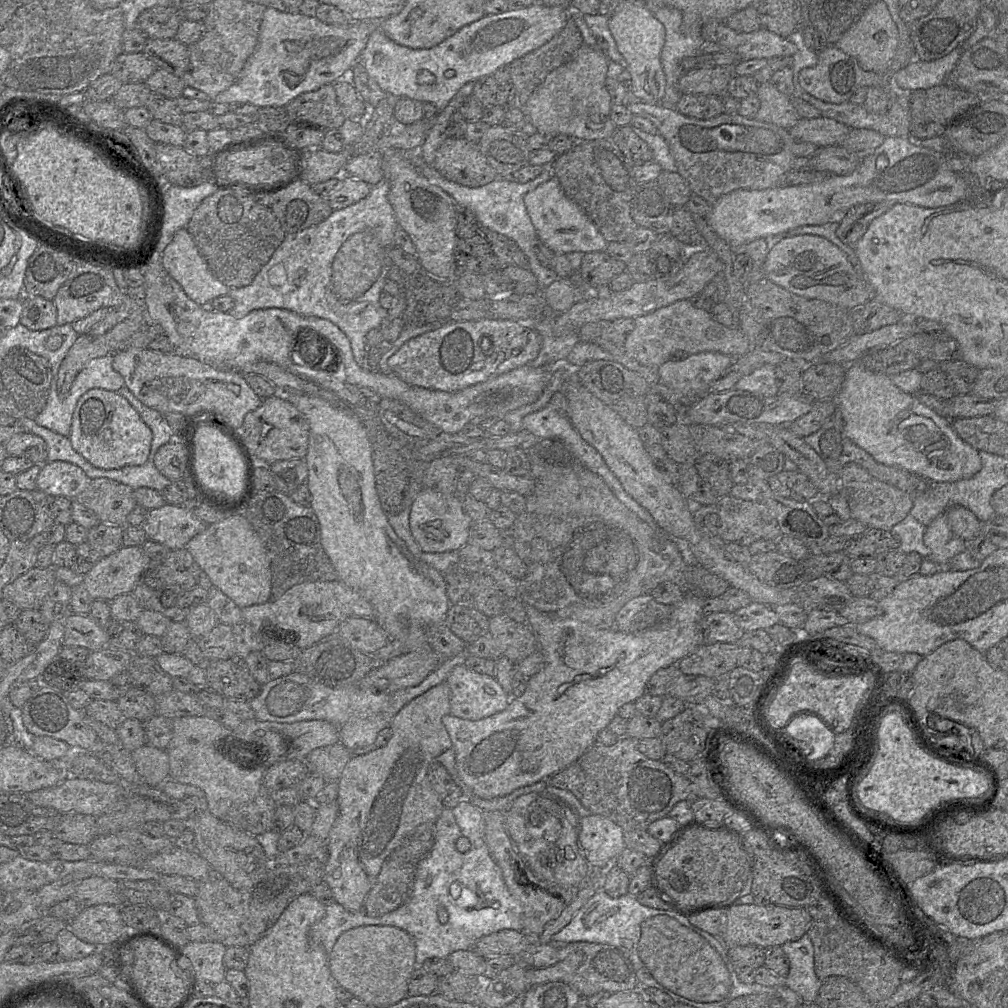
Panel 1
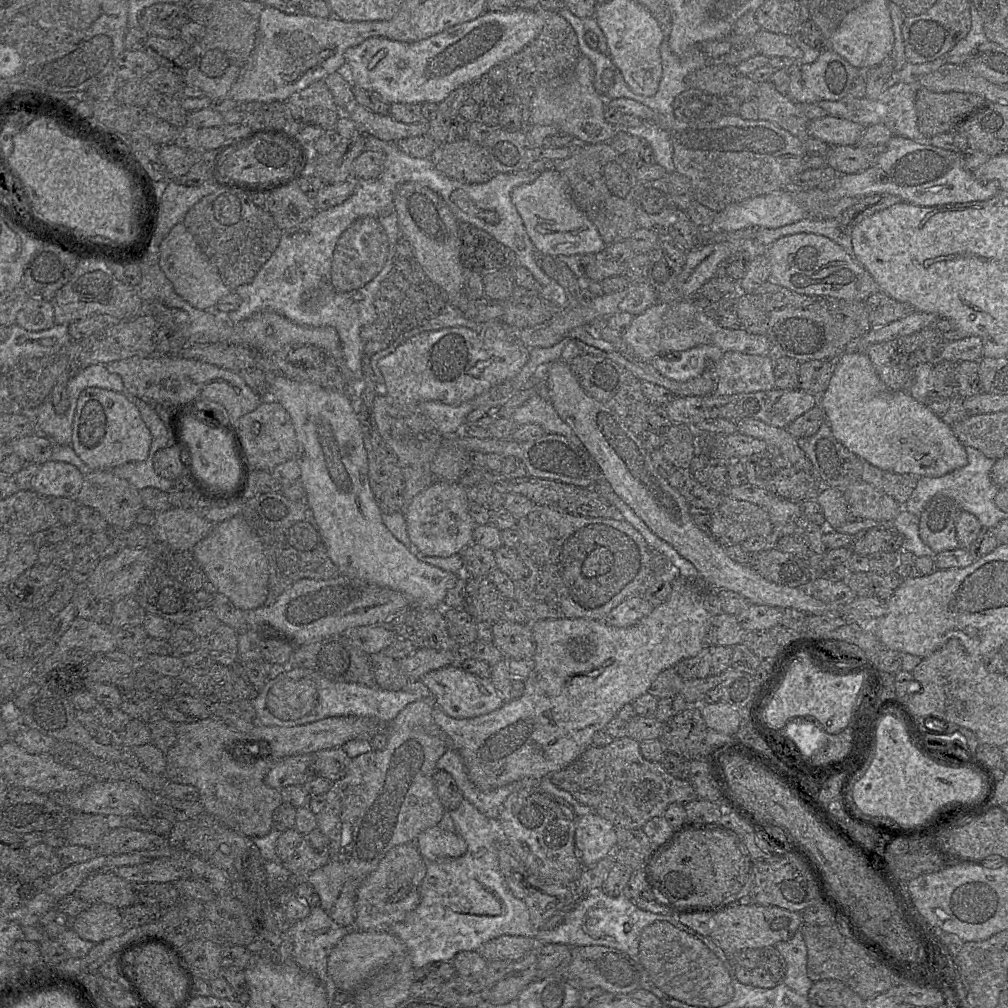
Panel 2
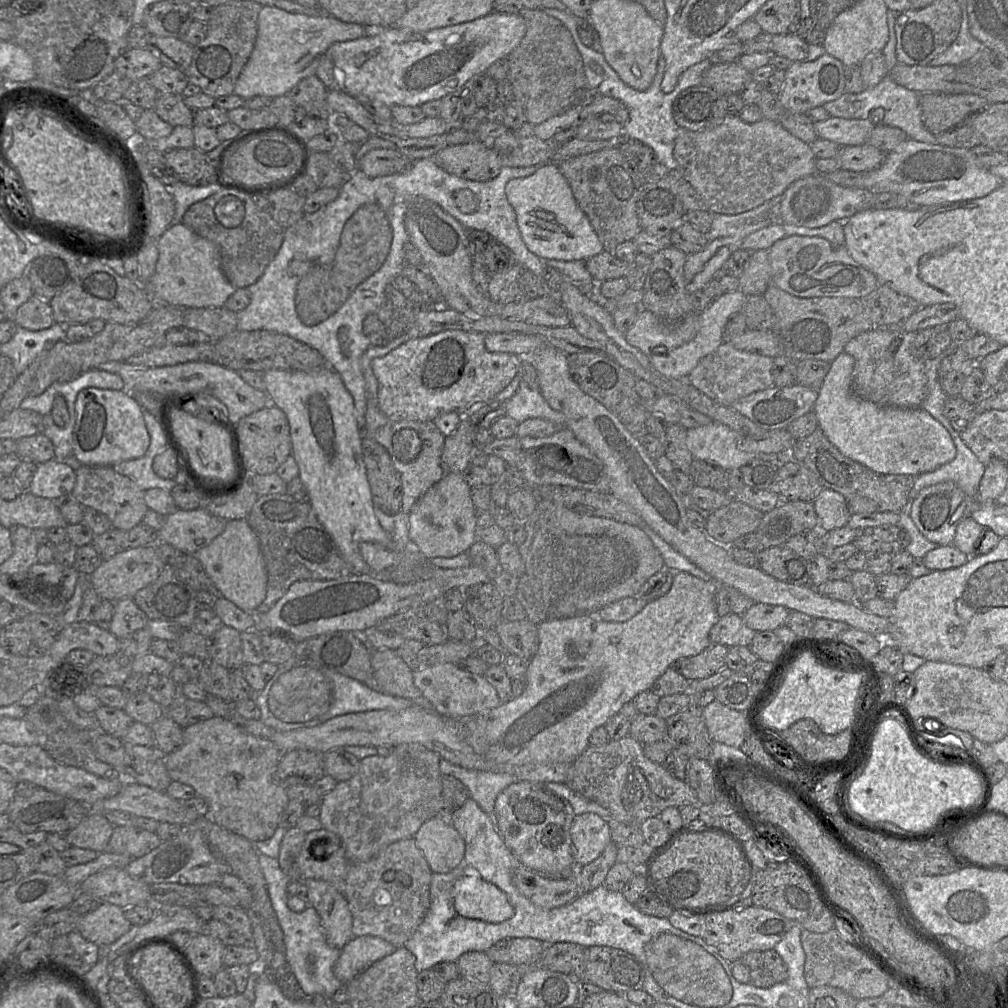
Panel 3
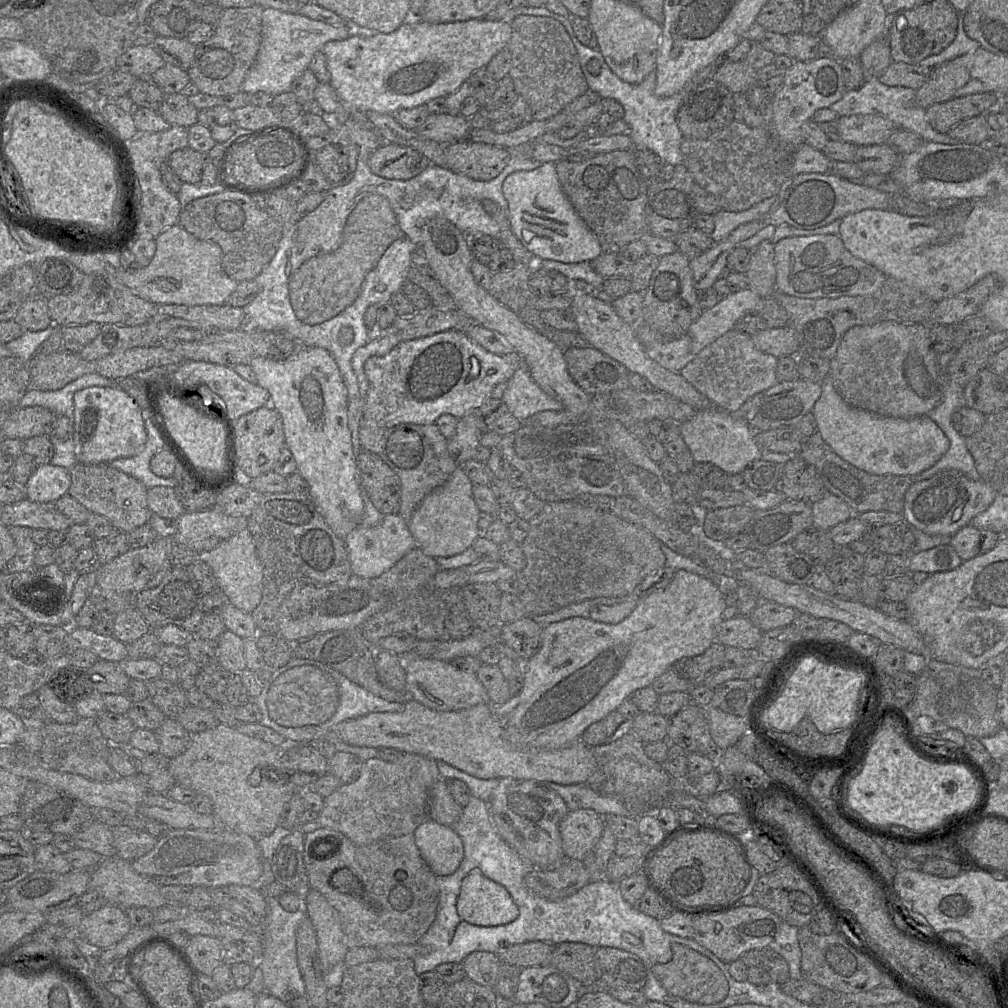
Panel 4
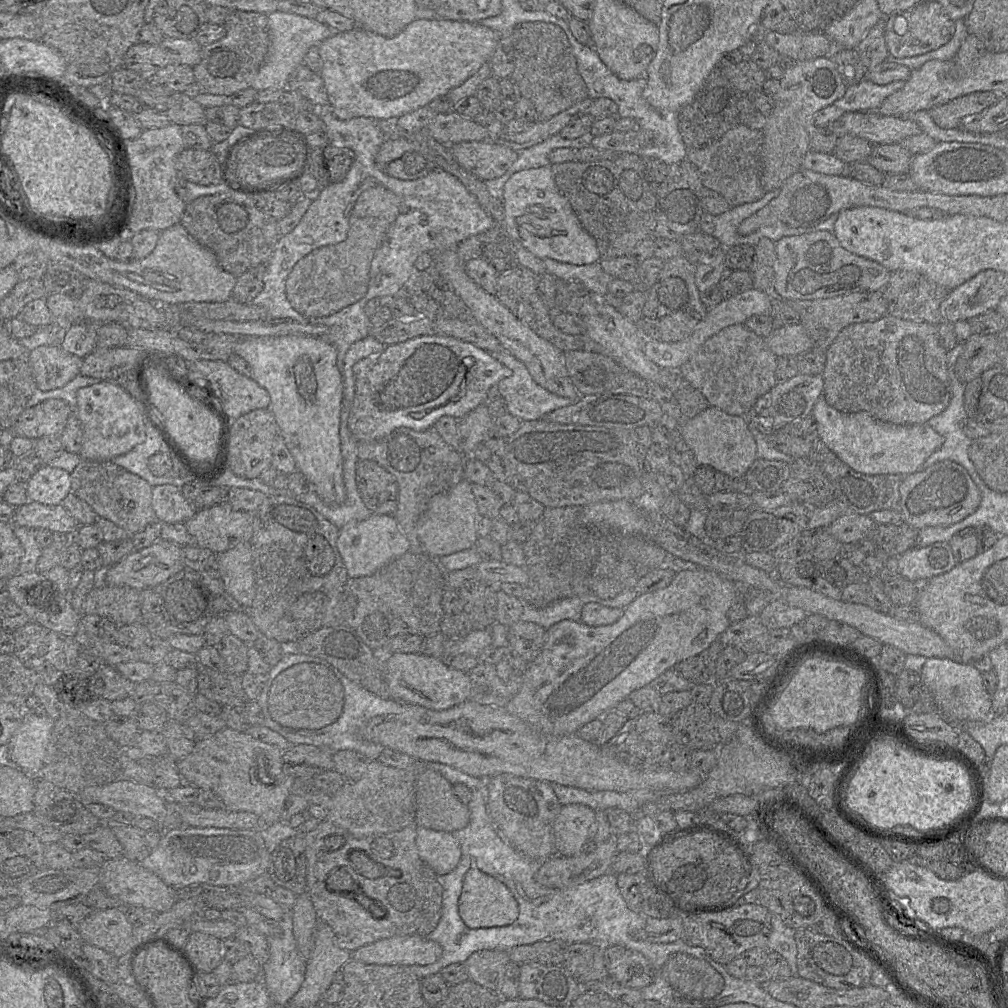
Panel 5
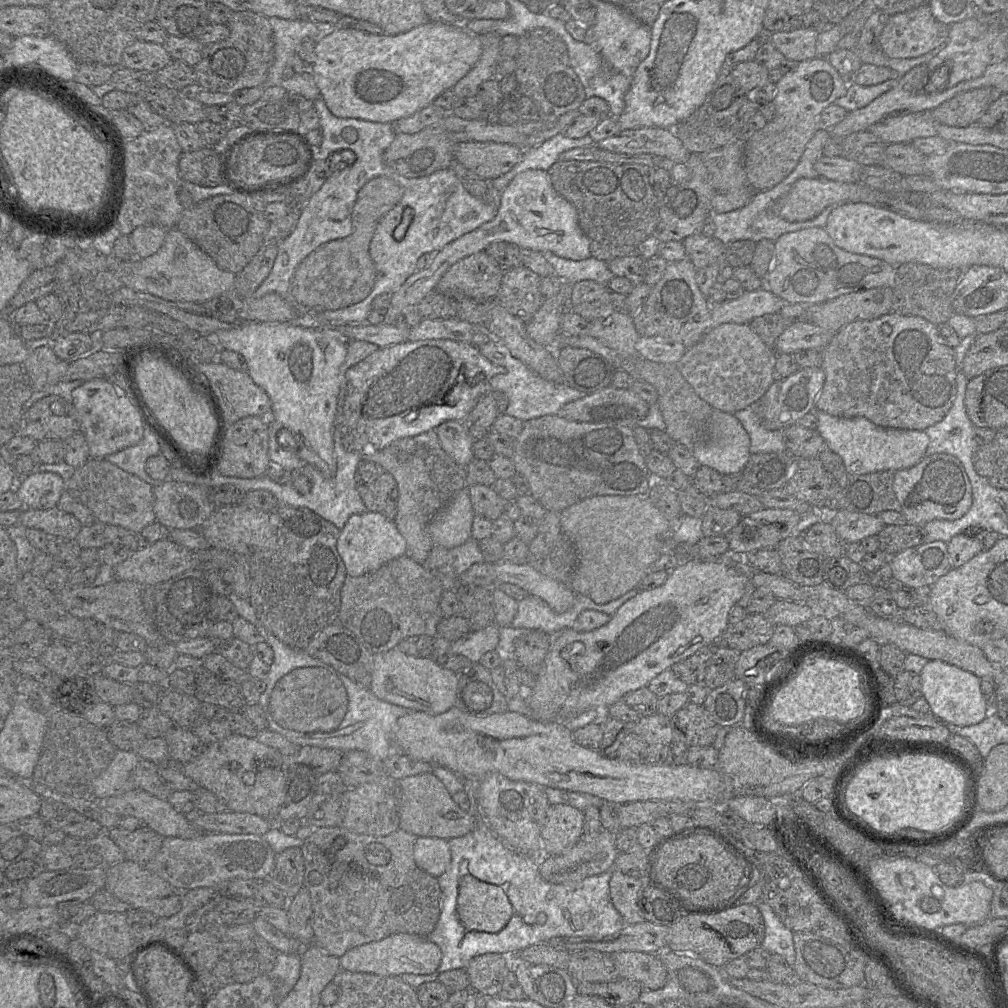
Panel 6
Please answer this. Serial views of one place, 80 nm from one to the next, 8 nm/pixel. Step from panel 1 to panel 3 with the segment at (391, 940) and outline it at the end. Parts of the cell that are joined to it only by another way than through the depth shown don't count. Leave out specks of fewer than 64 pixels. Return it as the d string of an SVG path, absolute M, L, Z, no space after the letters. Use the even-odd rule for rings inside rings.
M376 936L352 937L341 949L333 972L345 986L374 962L394 953L397 948Z

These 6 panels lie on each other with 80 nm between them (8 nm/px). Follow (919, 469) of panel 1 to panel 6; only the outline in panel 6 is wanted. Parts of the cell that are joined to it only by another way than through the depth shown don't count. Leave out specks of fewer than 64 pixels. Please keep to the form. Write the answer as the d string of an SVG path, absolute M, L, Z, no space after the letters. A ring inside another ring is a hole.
M815 411L815 415L818 418L817 431L826 446L842 458L846 471L853 475L913 467L926 455L930 442L925 431L884 428L860 416L843 418L824 411Z

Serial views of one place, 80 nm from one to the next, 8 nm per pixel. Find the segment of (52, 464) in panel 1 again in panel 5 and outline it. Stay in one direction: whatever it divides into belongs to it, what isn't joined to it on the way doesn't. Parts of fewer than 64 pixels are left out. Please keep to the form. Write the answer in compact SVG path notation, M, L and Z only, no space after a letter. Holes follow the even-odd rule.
M40 465L25 485L27 500L44 505L59 505L70 493L70 474L60 468Z

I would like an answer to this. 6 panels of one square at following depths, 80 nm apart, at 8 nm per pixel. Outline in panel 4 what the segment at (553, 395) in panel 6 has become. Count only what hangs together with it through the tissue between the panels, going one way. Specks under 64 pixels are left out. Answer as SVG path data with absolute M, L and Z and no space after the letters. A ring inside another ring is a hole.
M519 366L506 383L507 388L501 399L508 412L521 422L542 411L564 410L561 402L550 397L538 386L526 366Z

